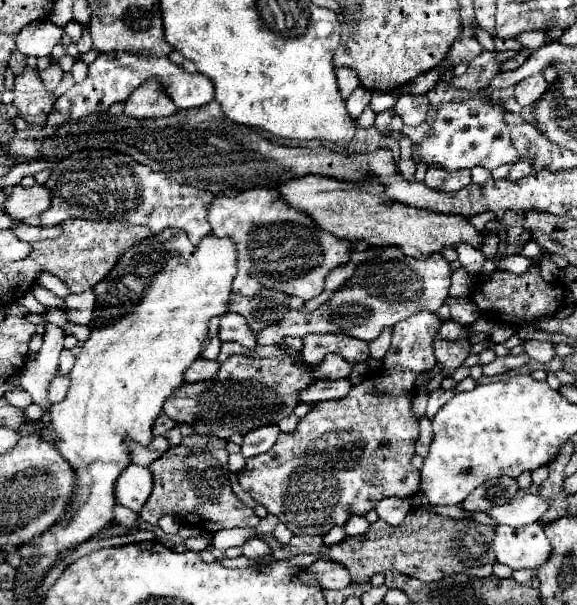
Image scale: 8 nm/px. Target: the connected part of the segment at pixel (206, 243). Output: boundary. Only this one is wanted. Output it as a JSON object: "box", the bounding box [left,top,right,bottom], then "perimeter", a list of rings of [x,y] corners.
{"box":[18,229,238,583],"perimeter":[[[164,229],[158,235],[152,235],[148,239],[142,239],[140,243],[132,245],[128,251],[124,251],[124,255],[120,255],[118,263],[114,265],[114,269],[100,281],[94,285],[94,293],[96,293],[96,307],[94,307],[94,315],[90,321],[90,337],[84,341],[80,355],[76,357],[76,365],[70,373],[72,377],[72,385],[68,389],[68,395],[64,401],[52,405],[52,425],[56,431],[56,449],[60,451],[60,455],[76,469],[76,495],[72,499],[72,507],[66,511],[66,515],[60,519],[60,523],[56,523],[54,527],[50,527],[50,531],[46,531],[44,535],[32,539],[26,547],[20,547],[22,553],[22,565],[18,569],[18,577],[36,577],[40,583],[40,577],[44,575],[46,569],[50,569],[54,565],[54,561],[58,559],[58,553],[66,547],[74,547],[78,543],[84,543],[86,539],[90,539],[92,535],[100,533],[102,529],[108,527],[108,523],[112,523],[112,507],[116,505],[114,499],[114,483],[118,479],[118,475],[130,465],[130,453],[122,443],[122,437],[130,437],[138,443],[148,443],[148,439],[152,439],[152,423],[156,419],[156,415],[160,415],[164,399],[170,397],[184,381],[184,371],[200,357],[202,353],[202,343],[208,337],[208,321],[212,317],[220,317],[228,313],[230,307],[230,297],[234,297],[236,293],[232,291],[232,281],[238,273],[238,249],[236,243],[232,243],[232,239],[226,237],[216,237],[216,235],[206,235],[200,239],[200,243],[192,249],[190,239],[186,237],[186,233],[182,231],[172,231],[172,229]]]}

